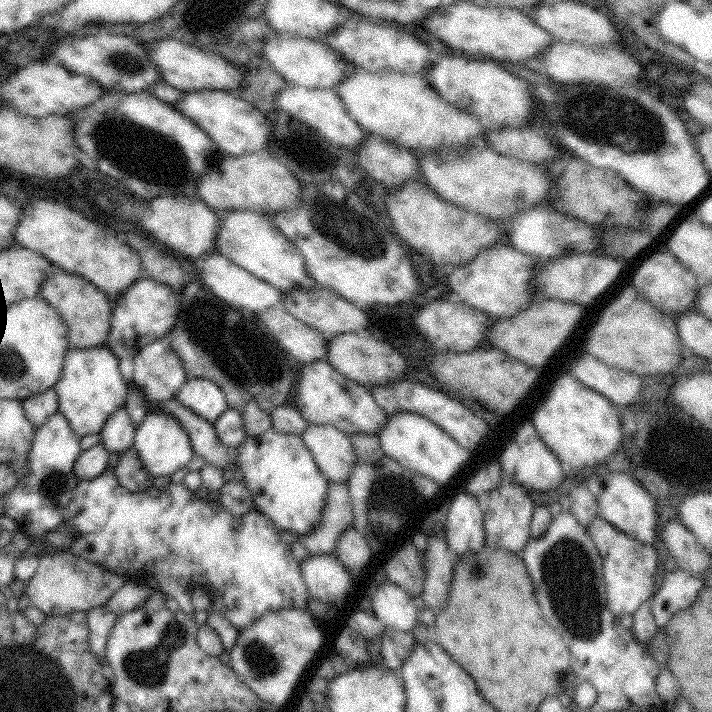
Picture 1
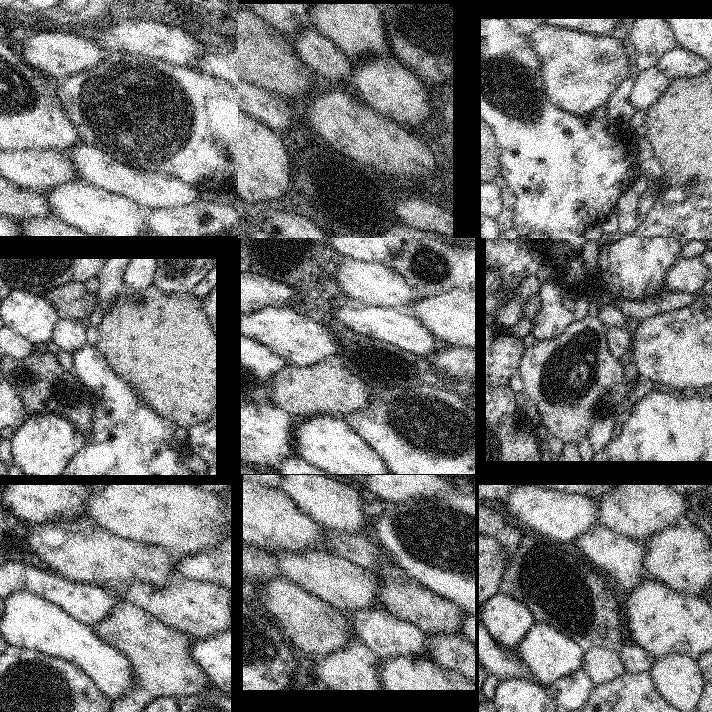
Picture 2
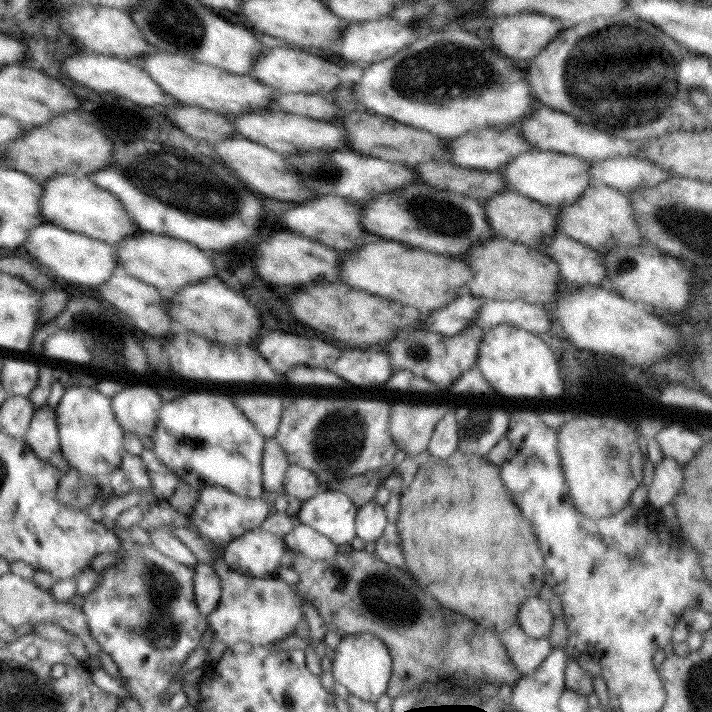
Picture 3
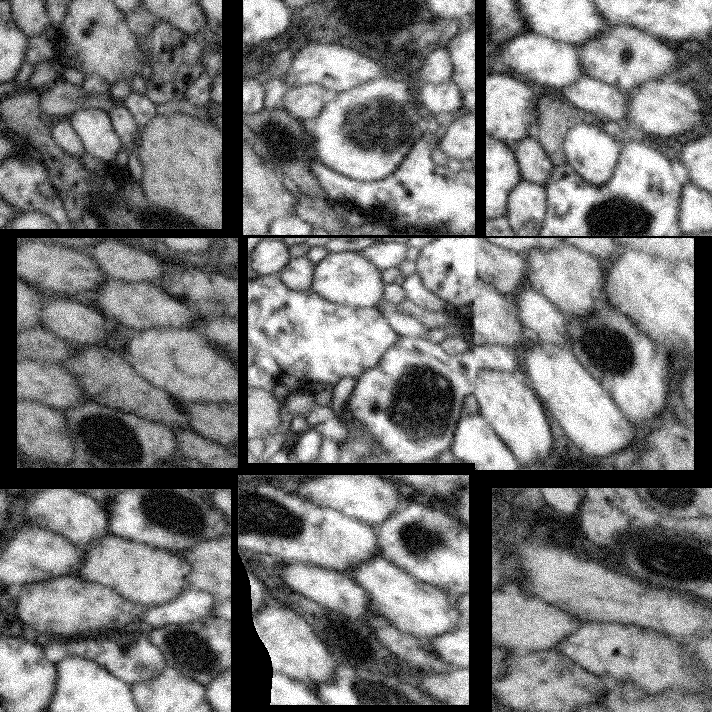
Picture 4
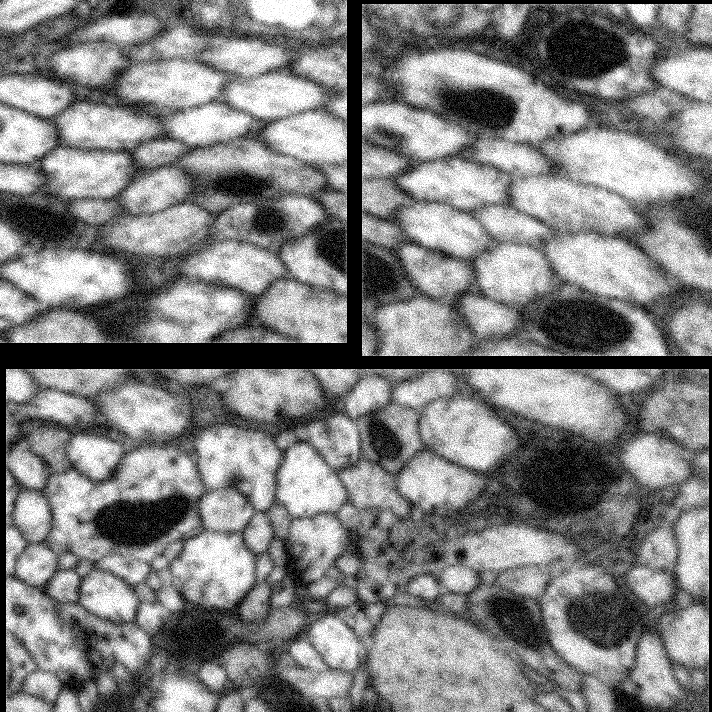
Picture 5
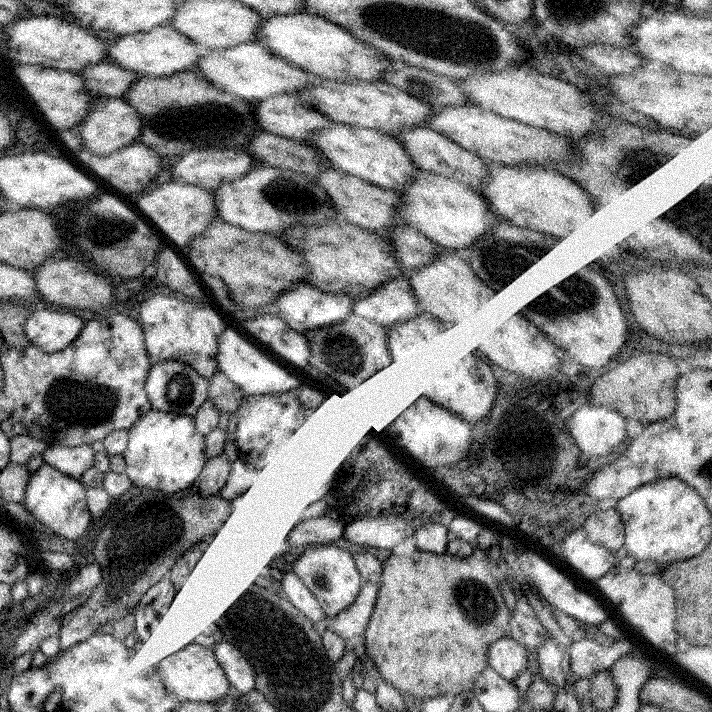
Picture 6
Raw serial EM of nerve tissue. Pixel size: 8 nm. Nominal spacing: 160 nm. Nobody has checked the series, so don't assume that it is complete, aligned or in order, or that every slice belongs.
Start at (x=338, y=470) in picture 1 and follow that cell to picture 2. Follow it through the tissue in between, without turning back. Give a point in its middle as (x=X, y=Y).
(x=679, y=680)

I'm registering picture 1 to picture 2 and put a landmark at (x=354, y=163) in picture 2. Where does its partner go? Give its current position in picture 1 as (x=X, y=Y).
(x=675, y=412)

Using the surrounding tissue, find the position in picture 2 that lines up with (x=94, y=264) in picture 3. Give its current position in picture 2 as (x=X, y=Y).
(x=543, y=515)

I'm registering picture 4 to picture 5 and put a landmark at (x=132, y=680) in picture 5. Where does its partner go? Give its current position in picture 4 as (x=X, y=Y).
(x=360, y=366)

